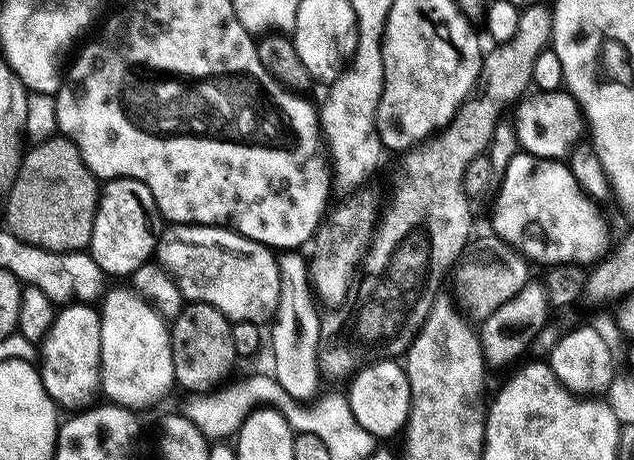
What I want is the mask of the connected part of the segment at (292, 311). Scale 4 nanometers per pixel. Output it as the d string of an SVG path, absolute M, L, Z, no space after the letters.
M289 248L284 252L278 253L277 268L279 270L279 304L273 326L273 366L276 379L285 386L287 392L291 393L300 400L309 400L317 393L317 378L319 371L317 369L317 343L316 338L320 332L320 320L318 318L318 307L315 305L315 294L311 289L311 266L306 260L302 251L297 248Z

